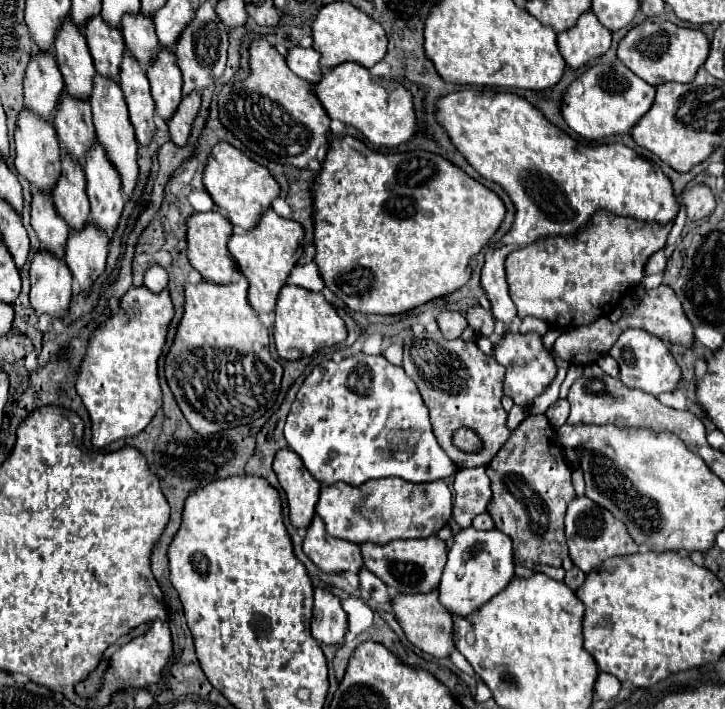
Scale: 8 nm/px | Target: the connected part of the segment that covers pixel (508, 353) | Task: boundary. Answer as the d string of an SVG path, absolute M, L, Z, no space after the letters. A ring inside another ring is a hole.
M507 332L505 338L493 346L493 356L499 364L507 368L505 380L503 380L503 394L509 396L517 406L529 408L531 402L549 386L549 382L557 374L557 366L547 352L547 348L541 342L541 336L537 332Z

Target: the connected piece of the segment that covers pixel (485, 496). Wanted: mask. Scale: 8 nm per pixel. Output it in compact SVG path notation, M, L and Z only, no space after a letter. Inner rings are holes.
M485 466L457 470L453 516L461 528L471 526L473 518L487 510L489 500L491 500L491 486L485 474Z

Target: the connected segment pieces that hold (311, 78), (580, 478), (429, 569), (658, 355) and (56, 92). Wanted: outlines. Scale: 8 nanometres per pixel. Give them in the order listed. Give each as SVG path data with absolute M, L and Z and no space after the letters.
M295 46L295 48L287 50L285 62L287 62L287 66L289 66L299 78L303 78L303 80L315 84L315 82L321 78L319 58L321 58L321 54L315 52L313 48Z
M579 466L573 468L572 483L577 496L585 495L584 474Z
M437 536L421 538L421 540L393 540L387 544L361 544L363 566L371 570L377 578L381 578L391 596L395 594L411 594L411 592L429 592L439 586L443 566L447 562L447 548L445 542Z
M629 328L629 330L621 332L617 342L613 344L613 348L607 354L617 360L619 370L621 370L619 378L629 388L639 388L647 394L659 396L661 392L673 392L681 380L681 368L677 366L677 362L669 354L667 344L645 330Z
M33 50L23 82L25 106L39 114L43 120L53 122L63 88L65 86L55 56L49 50Z

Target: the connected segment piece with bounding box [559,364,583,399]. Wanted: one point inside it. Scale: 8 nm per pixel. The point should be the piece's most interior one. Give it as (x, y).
(574, 371)

